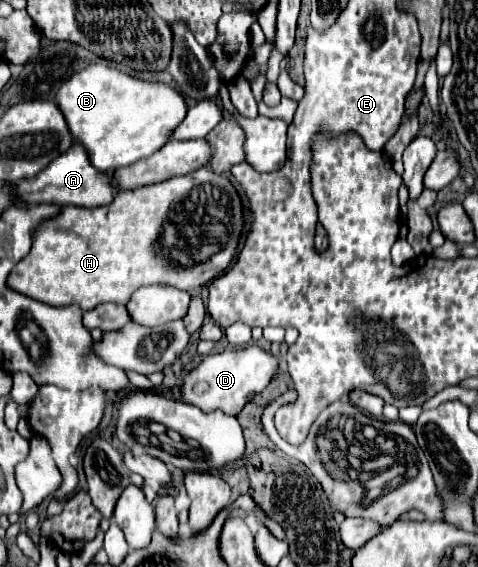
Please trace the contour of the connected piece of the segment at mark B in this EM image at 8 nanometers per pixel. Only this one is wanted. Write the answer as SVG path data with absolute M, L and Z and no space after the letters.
M90 65L74 73L60 85L56 105L66 119L74 143L86 149L90 165L102 173L150 157L168 141L168 133L186 115L184 97L172 87L134 79L108 65Z

